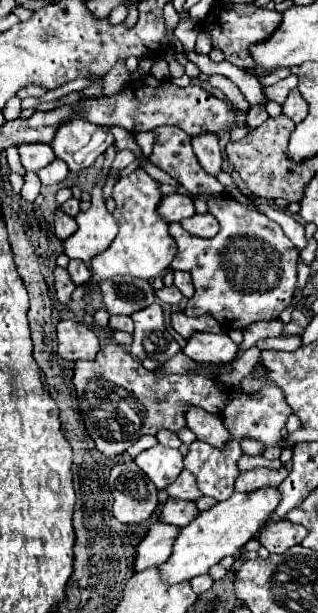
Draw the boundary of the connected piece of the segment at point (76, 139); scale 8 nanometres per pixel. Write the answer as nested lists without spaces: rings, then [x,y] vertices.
[[[73,116],[57,130],[51,148],[59,160],[67,162],[69,171],[79,172],[91,166],[113,144],[109,128]]]

